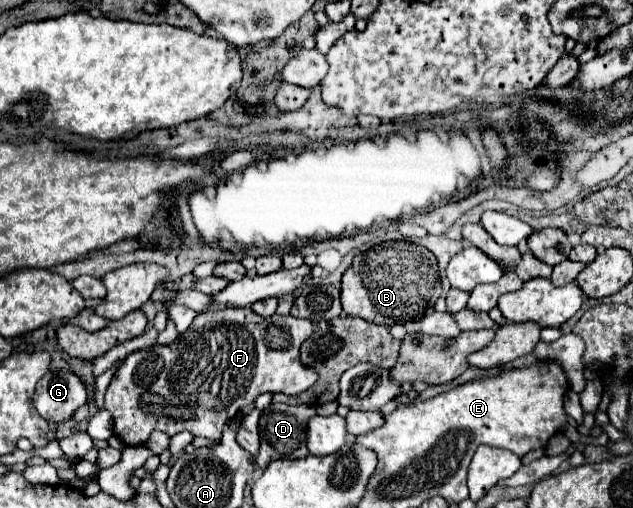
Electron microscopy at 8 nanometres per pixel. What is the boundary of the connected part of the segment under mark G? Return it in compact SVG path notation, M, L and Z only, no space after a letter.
M61 368L49 370L35 390L35 408L37 412L55 424L69 422L77 408L87 404L87 390L79 376Z

